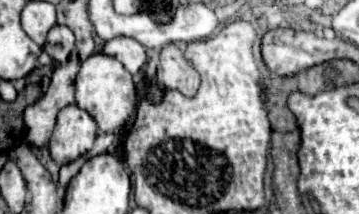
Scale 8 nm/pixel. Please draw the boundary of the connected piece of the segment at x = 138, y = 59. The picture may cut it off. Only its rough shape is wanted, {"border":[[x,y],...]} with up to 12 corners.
{"border":[[114,37],[102,51],[132,75],[146,63],[146,49],[132,37]]}

